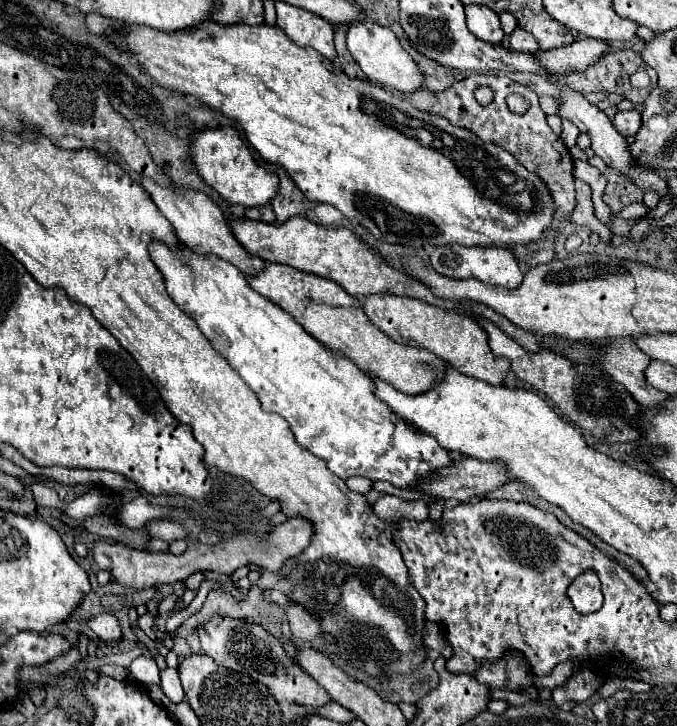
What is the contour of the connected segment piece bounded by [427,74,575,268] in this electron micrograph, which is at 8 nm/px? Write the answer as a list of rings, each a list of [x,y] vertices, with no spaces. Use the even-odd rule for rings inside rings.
[[[471,74],[465,80],[455,82],[451,88],[447,88],[445,92],[435,94],[435,104],[427,110],[431,114],[439,114],[443,118],[447,118],[451,124],[467,128],[469,132],[475,132],[475,136],[479,136],[483,142],[491,142],[497,144],[499,148],[511,152],[515,156],[515,160],[519,160],[519,164],[523,164],[529,172],[535,172],[535,176],[539,174],[543,184],[547,184],[547,190],[551,192],[551,200],[555,206],[553,212],[553,224],[549,230],[545,230],[543,238],[537,240],[531,246],[519,248],[517,250],[517,260],[521,268],[533,268],[539,264],[547,264],[555,258],[555,240],[557,236],[563,232],[563,228],[569,224],[571,214],[575,210],[575,188],[573,188],[573,160],[571,154],[567,150],[567,146],[561,142],[561,138],[557,134],[551,132],[551,128],[545,122],[545,114],[539,108],[539,98],[533,90],[529,90],[527,86],[513,82],[507,76],[497,76],[497,74]],[[481,86],[489,86],[493,90],[493,102],[487,106],[477,104],[473,92]],[[509,94],[521,94],[523,98],[529,100],[531,108],[527,110],[527,114],[523,116],[515,116],[509,112],[505,98]]]

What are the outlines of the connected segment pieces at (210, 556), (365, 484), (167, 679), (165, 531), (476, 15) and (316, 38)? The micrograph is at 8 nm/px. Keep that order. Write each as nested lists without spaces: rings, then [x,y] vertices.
[[[299,516],[299,518],[291,518],[291,522],[279,524],[273,532],[269,532],[267,538],[243,534],[243,536],[221,540],[215,546],[203,546],[197,542],[191,544],[185,550],[185,554],[181,554],[181,556],[173,556],[173,554],[165,554],[165,552],[149,554],[145,550],[137,550],[137,548],[129,548],[119,542],[105,542],[105,540],[97,540],[93,544],[91,552],[93,552],[93,560],[95,560],[97,568],[109,572],[113,576],[113,582],[117,582],[123,588],[143,590],[143,588],[155,588],[155,586],[163,586],[163,584],[183,582],[197,570],[215,570],[219,574],[229,576],[245,564],[257,564],[257,566],[267,568],[269,572],[279,572],[279,568],[283,566],[283,562],[287,558],[303,552],[303,548],[311,542],[311,536],[313,536],[313,524],[307,518]]]
[[[351,477],[346,480],[348,488],[360,494],[366,494],[372,490],[373,482],[368,478]]]
[[[165,668],[161,670],[161,690],[169,696],[171,702],[181,702],[185,700],[181,682],[179,682],[179,672],[173,668]]]
[[[166,520],[149,521],[146,526],[148,535],[152,539],[159,538],[171,543],[178,539],[185,539],[187,532],[183,525],[178,522]]]
[[[465,6],[467,16],[467,28],[473,32],[473,36],[479,36],[479,40],[489,44],[501,44],[505,34],[499,24],[497,12],[493,12],[487,6]]]
[[[275,2],[277,26],[297,44],[315,48],[327,60],[335,58],[333,26],[317,14],[295,8],[287,2]]]

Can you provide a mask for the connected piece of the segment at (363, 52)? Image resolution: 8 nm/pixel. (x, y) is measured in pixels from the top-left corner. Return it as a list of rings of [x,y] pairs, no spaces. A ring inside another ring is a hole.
[[[359,20],[349,26],[347,30],[347,48],[355,62],[361,66],[365,76],[381,86],[397,88],[403,94],[411,94],[411,90],[419,88],[423,82],[423,76],[413,62],[413,58],[401,48],[397,36],[391,32],[391,28],[385,28],[373,20]]]

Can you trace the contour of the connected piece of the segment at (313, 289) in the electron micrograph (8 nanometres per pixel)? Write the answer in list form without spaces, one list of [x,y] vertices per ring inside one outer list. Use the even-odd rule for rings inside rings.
[[[265,262],[265,268],[247,280],[255,292],[259,292],[261,296],[269,298],[273,304],[289,312],[313,338],[317,338],[331,350],[343,352],[361,370],[387,380],[397,390],[407,394],[419,394],[429,390],[433,382],[443,378],[445,360],[437,358],[429,350],[399,344],[387,334],[383,334],[379,328],[375,328],[367,320],[367,316],[363,314],[361,302],[349,296],[333,280],[327,280],[315,274],[305,274],[291,266],[271,264],[271,262]]]

